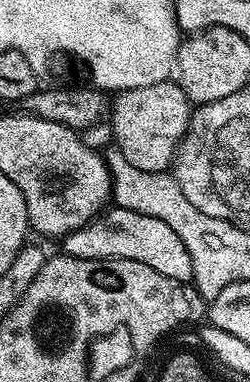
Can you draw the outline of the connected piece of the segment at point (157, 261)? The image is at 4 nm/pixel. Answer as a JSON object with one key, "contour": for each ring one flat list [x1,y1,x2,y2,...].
{"contour":[[110,207,84,227,61,238,60,245,61,252,68,257,89,261,132,259,136,263,152,267,152,271,160,271,160,275,168,275,168,279,187,283,194,280,188,247,184,247,180,235,176,235,176,231,168,227,168,223,161,219,152,219,152,215,140,215,136,211]]}

